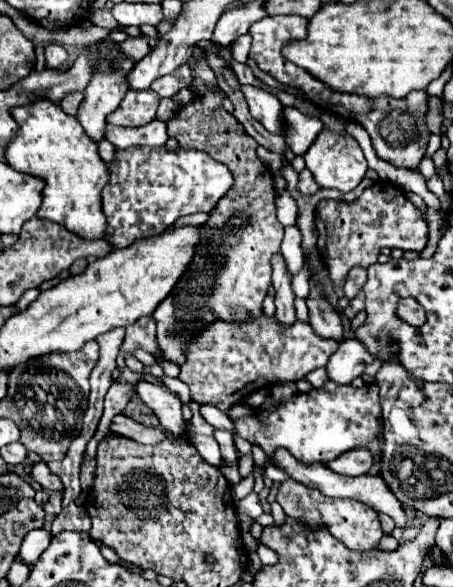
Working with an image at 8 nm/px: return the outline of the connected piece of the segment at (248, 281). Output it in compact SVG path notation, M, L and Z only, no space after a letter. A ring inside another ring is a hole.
M202 57L198 61L198 65L194 67L194 85L190 87L194 93L194 101L190 105L182 107L180 111L176 111L176 115L168 121L168 135L172 135L182 147L206 151L216 161L224 163L230 169L230 173L234 175L234 185L224 195L224 199L220 199L216 209L210 213L208 223L202 225L204 237L196 249L192 267L188 267L188 271L178 281L174 291L154 311L154 319L158 325L158 345L160 345L162 357L172 363L178 363L178 365L184 363L184 349L188 347L192 337L198 331L202 331L206 325L210 325L214 319L232 321L232 319L240 319L240 317L250 317L250 315L260 317L262 315L262 301L266 297L266 289L272 285L270 259L280 249L282 235L284 235L284 227L280 225L280 221L276 221L274 181L272 181L268 167L264 167L264 163L256 155L256 147L258 147L256 141L250 135L246 135L244 127L222 107L222 99L226 95L220 89L216 93L208 91L204 87L206 83L216 83L216 77L214 77L214 71L210 69L210 65L206 63L206 59Z

